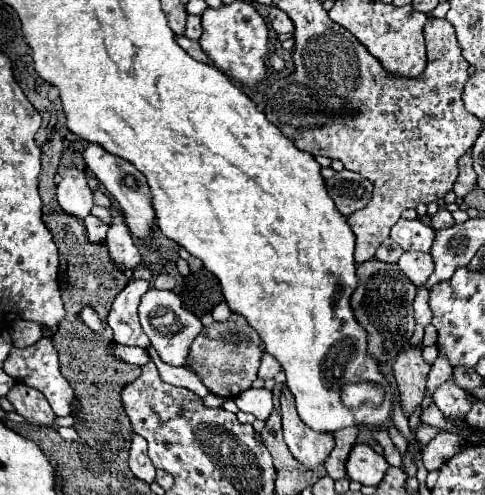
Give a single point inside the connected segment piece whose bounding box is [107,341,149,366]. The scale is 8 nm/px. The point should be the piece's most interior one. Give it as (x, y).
(133, 355)

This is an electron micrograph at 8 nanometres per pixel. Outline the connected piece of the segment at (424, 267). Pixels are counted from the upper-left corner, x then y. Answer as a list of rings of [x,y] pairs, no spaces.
[[[404,251],[398,265],[406,273],[406,277],[414,281],[414,285],[424,285],[434,269],[432,255],[430,253],[416,253],[416,251]]]

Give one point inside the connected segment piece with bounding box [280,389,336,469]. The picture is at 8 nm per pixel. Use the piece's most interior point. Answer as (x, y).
(310, 448)

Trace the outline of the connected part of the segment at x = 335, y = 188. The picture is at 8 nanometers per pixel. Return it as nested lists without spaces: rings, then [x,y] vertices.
[[[348,169],[336,173],[332,179],[326,181],[326,185],[330,197],[336,203],[336,209],[346,217],[366,207],[366,203],[372,199],[374,189],[374,185],[366,177],[360,177],[358,173],[352,173]]]

